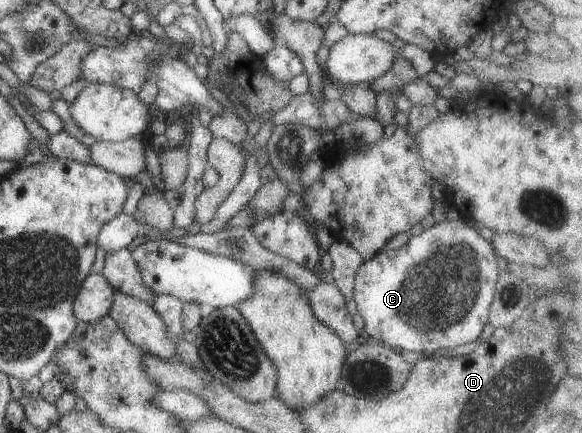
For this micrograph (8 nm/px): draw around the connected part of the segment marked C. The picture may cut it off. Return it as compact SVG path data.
M460 217L457 220L444 219L439 223L435 223L431 228L423 229L417 235L413 235L405 244L397 249L389 249L375 253L369 260L362 261L357 267L354 276L354 285L352 288L352 299L356 304L356 318L361 321L361 327L364 328L368 336L381 340L381 343L392 349L413 350L413 352L423 353L424 351L433 351L441 348L452 348L473 342L479 336L481 328L488 322L488 306L491 302L494 286L499 276L498 267L495 264L494 248L490 242L485 241L476 231L474 227L467 225L466 220Z

